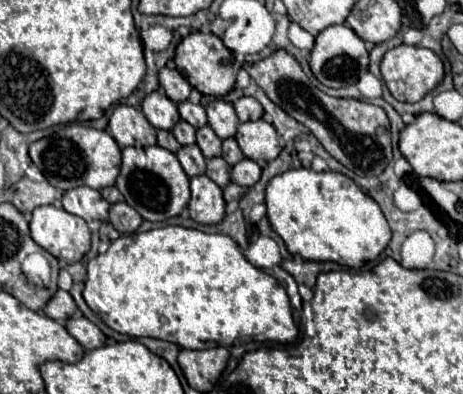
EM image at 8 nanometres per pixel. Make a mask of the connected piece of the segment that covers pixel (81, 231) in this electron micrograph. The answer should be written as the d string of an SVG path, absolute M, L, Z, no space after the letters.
M42 205L32 211L30 235L42 249L68 263L80 261L90 249L86 221L54 205Z

